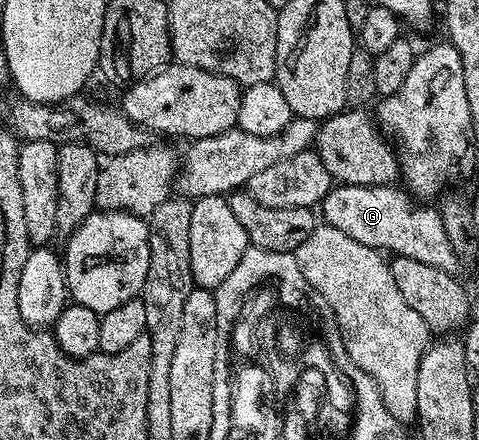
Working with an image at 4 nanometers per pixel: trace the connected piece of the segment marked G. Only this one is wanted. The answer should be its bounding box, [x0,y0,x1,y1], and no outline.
[322,185,462,276]

